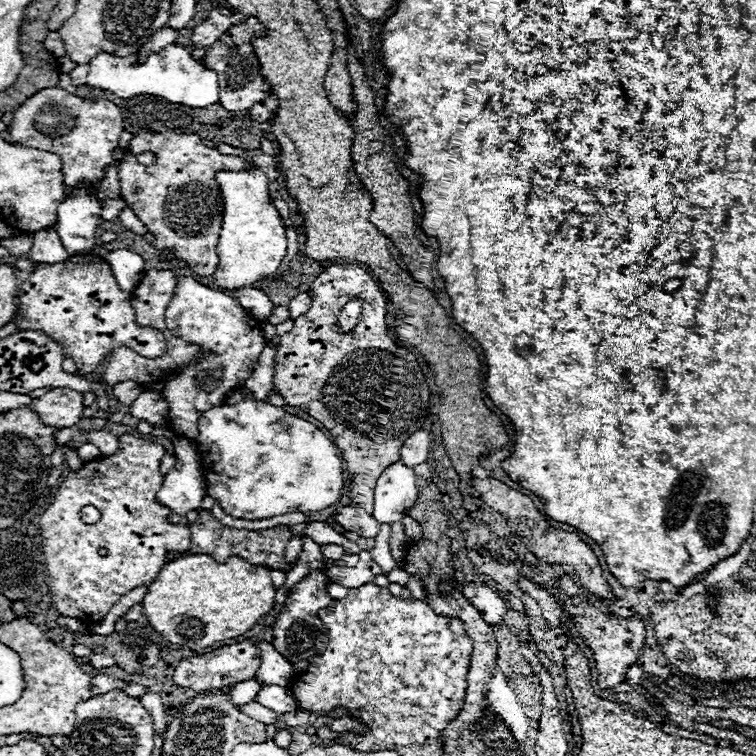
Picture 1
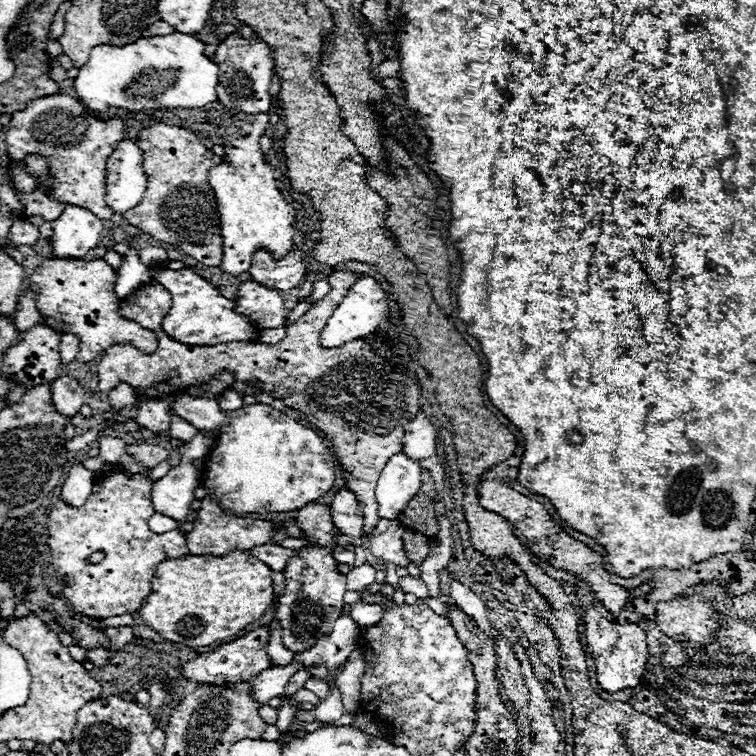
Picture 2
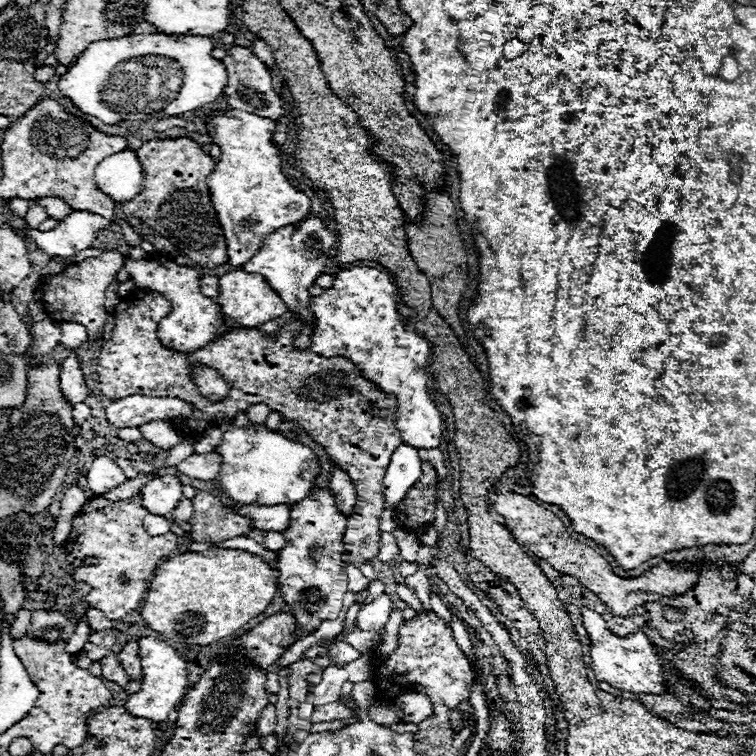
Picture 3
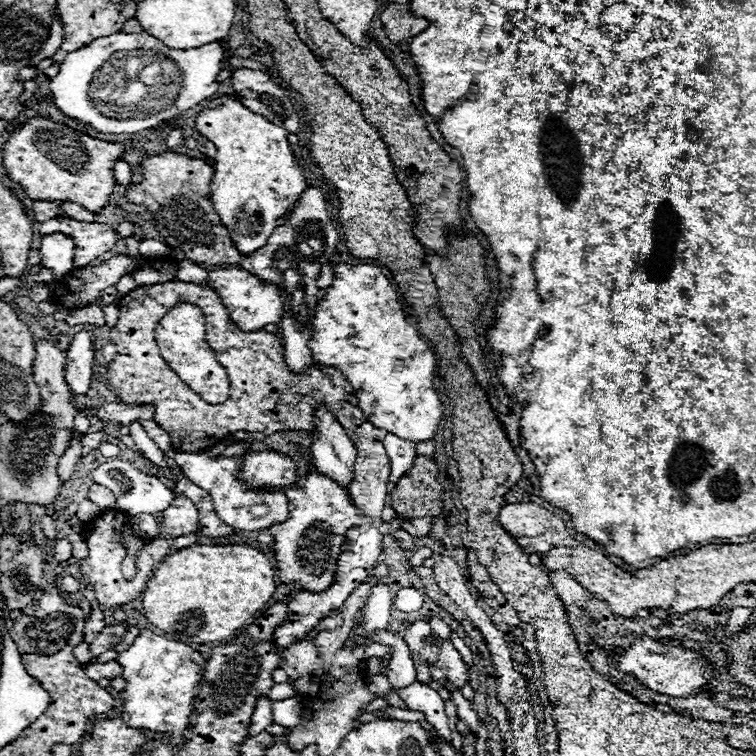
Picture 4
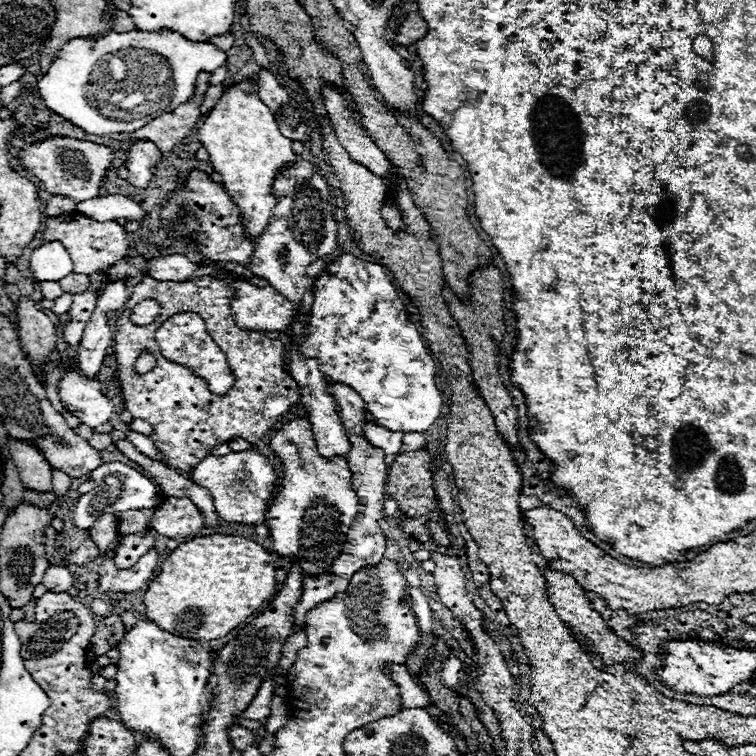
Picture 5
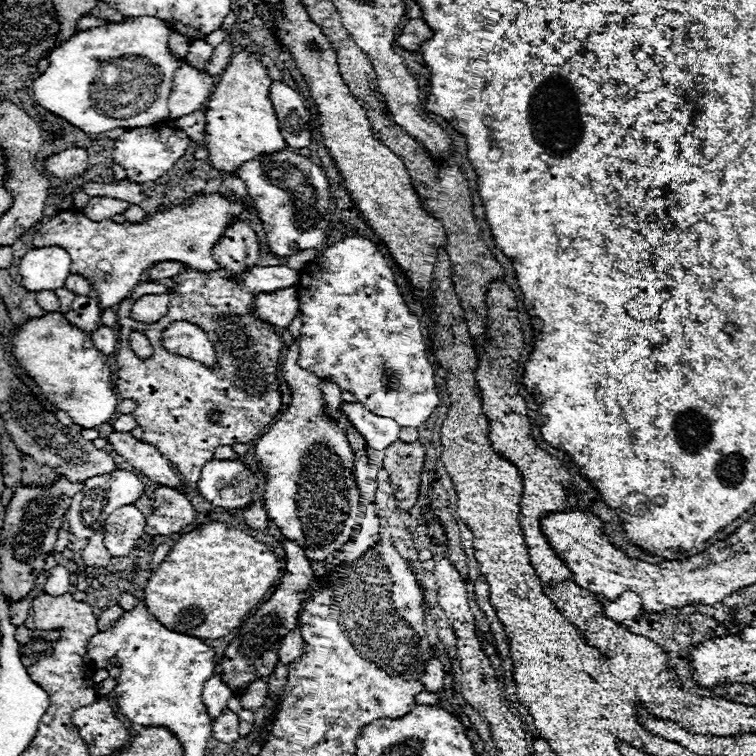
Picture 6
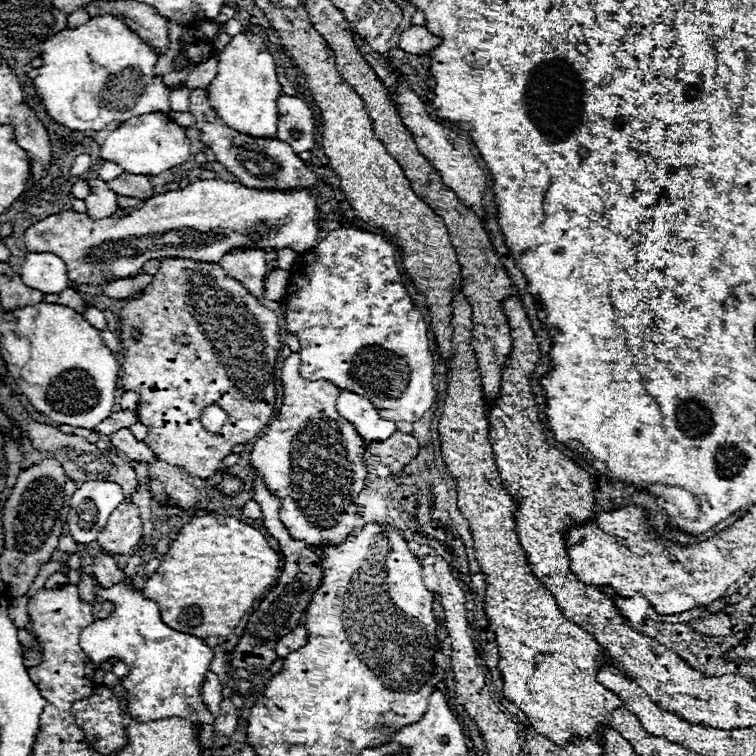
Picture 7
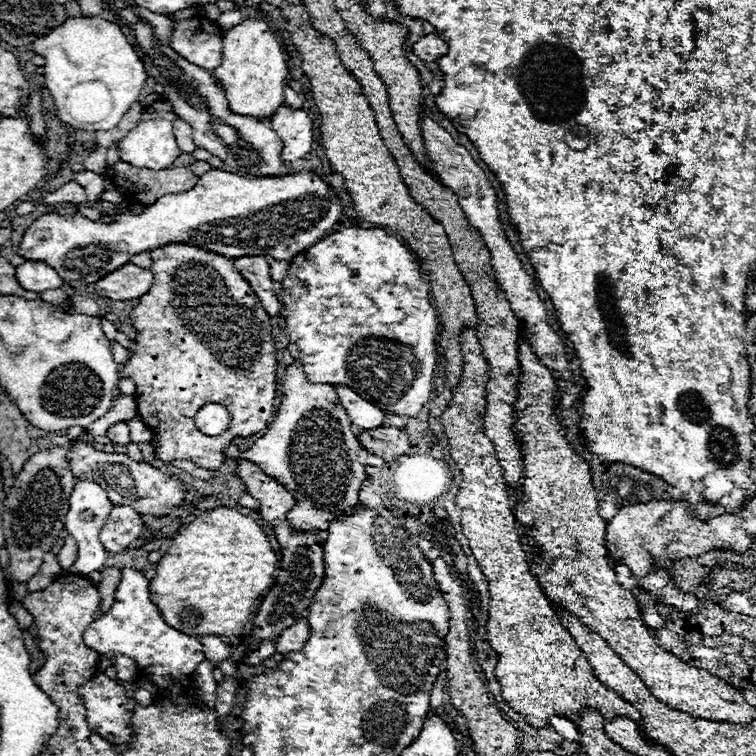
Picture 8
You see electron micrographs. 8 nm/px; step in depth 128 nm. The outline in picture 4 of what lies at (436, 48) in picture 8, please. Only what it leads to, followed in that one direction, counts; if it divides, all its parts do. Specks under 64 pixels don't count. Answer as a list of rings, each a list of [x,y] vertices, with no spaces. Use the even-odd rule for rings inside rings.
[[[391,3],[382,14],[380,20],[384,24],[386,36],[390,40],[410,40],[422,30],[426,30],[428,20],[416,18],[408,6],[404,4]]]

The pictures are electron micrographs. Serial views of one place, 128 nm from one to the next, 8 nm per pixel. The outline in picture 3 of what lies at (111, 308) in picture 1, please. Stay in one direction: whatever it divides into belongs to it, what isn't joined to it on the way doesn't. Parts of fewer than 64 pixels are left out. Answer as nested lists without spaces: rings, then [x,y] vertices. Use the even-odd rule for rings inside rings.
[[[114,250],[114,252],[104,252],[98,258],[86,258],[78,264],[72,264],[64,268],[64,272],[58,276],[44,278],[42,280],[42,306],[46,314],[54,322],[78,322],[86,326],[90,340],[102,338],[104,322],[108,316],[104,308],[106,288],[116,280],[116,274],[122,266],[124,266],[124,256]]]

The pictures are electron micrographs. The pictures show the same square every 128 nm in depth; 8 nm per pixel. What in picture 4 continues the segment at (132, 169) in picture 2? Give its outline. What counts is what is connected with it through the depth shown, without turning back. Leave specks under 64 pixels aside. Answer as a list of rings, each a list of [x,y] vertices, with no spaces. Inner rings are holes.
[[[118,158],[118,160],[114,162],[114,178],[116,178],[116,182],[120,182],[122,186],[128,186],[128,184],[132,182],[132,166]]]

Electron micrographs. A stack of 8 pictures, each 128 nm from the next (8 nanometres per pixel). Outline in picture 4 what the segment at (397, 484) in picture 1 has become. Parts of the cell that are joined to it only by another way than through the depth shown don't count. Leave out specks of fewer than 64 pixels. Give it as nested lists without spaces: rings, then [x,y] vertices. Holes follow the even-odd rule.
[[[386,434],[382,444],[384,444],[384,448],[388,452],[388,458],[390,458],[390,464],[392,464],[392,474],[390,474],[392,484],[390,486],[394,486],[398,482],[398,478],[408,472],[408,468],[412,466],[414,458],[416,458],[414,442],[402,440],[394,434]]]

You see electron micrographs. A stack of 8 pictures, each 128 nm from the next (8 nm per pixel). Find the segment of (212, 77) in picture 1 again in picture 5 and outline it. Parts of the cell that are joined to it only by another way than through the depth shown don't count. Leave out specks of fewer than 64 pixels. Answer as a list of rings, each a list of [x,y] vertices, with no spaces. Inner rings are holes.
[[[168,28],[158,32],[108,32],[100,38],[70,40],[54,58],[50,70],[38,80],[36,88],[48,110],[88,134],[106,136],[140,130],[154,118],[172,112],[192,96],[198,72],[212,72],[224,66],[224,62],[226,52],[212,42],[190,42]],[[118,52],[126,52],[126,70],[98,70],[98,74],[92,74],[102,56]],[[114,76],[122,76],[122,80],[114,80]]]

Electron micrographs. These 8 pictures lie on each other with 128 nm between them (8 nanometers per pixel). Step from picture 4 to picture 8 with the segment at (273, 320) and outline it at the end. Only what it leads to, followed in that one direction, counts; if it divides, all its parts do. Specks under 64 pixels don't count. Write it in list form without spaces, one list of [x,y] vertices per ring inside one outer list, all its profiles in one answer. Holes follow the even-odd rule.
[[[296,360],[286,368],[282,404],[268,432],[258,438],[242,458],[258,464],[268,476],[278,478],[294,494],[298,504],[290,510],[290,522],[298,530],[326,530],[338,516],[350,514],[358,504],[358,490],[366,478],[360,464],[360,442],[348,414],[338,402],[332,384],[312,384]]]

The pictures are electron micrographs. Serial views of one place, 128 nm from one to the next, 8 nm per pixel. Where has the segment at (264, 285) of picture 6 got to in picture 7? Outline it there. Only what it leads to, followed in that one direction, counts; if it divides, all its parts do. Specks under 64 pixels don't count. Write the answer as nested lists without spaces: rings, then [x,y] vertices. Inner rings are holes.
[[[286,270],[270,272],[270,276],[266,280],[266,298],[280,300],[286,296],[286,288],[288,288],[288,272]]]

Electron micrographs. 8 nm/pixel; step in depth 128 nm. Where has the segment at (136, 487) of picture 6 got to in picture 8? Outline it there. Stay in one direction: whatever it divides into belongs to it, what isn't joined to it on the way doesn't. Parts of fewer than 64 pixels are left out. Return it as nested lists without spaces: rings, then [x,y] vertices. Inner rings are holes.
[[[88,480],[76,482],[76,486],[70,494],[70,508],[68,508],[68,514],[66,514],[66,520],[64,520],[64,528],[68,530],[70,536],[74,536],[76,544],[78,544],[78,558],[70,566],[70,572],[90,574],[94,570],[102,570],[102,566],[108,558],[108,552],[106,552],[106,548],[102,548],[102,542],[98,540],[98,534],[102,530],[102,524],[106,522],[106,516],[110,514],[110,508],[112,508],[112,502],[108,500],[106,492],[98,484],[88,482]]]

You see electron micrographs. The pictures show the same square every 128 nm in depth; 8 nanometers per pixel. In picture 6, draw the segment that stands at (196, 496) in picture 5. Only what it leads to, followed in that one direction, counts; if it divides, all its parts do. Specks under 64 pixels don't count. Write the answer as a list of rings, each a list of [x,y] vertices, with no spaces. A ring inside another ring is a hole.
[[[112,432],[108,436],[114,452],[124,456],[136,470],[152,478],[156,484],[166,484],[170,488],[180,488],[180,478],[172,470],[170,462],[152,444],[136,440],[130,432]]]

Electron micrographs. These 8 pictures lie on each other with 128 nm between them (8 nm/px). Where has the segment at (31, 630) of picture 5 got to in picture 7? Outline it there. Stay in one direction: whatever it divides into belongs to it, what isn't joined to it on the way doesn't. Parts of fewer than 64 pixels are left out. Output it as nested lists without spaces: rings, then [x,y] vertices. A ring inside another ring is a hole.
[[[24,628],[18,632],[18,638],[22,640],[22,648],[24,648],[24,656],[26,656],[26,666],[38,666],[42,662],[42,648],[38,646],[38,640],[26,632]]]

